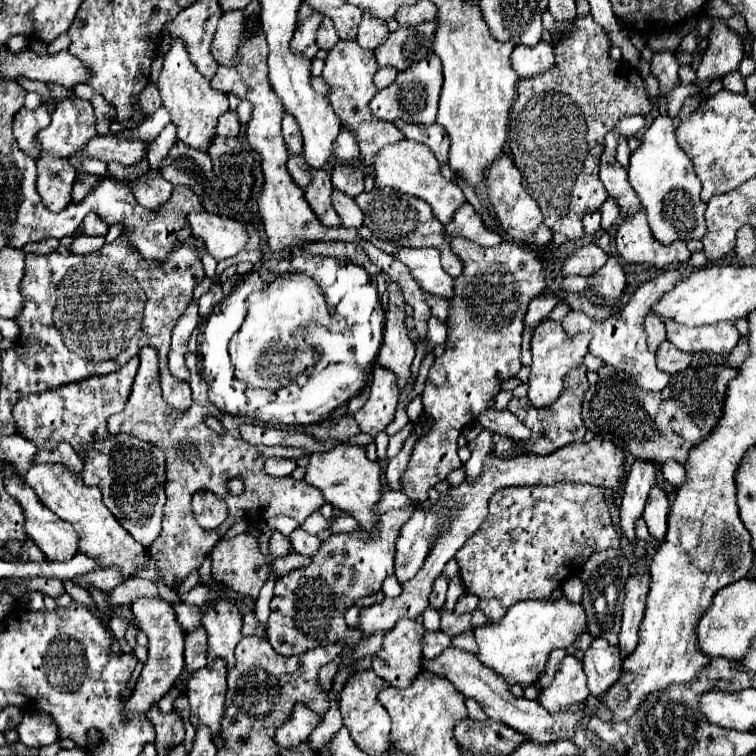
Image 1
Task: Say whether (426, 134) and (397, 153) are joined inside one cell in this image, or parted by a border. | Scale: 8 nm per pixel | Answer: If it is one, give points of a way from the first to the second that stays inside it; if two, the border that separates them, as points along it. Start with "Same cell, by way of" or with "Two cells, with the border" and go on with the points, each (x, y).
Two cells, with the border (404, 138), (412, 139), (417, 143), (423, 143), (423, 145), (431, 149), (439, 162), (441, 173), (448, 180), (455, 179)

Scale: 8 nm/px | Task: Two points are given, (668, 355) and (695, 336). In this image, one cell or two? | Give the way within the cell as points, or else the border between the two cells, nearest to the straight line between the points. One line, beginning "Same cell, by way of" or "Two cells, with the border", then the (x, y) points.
Two cells, with the border (666, 340), (671, 341), (671, 343), (677, 349), (680, 349), (682, 352), (692, 353), (693, 355)

